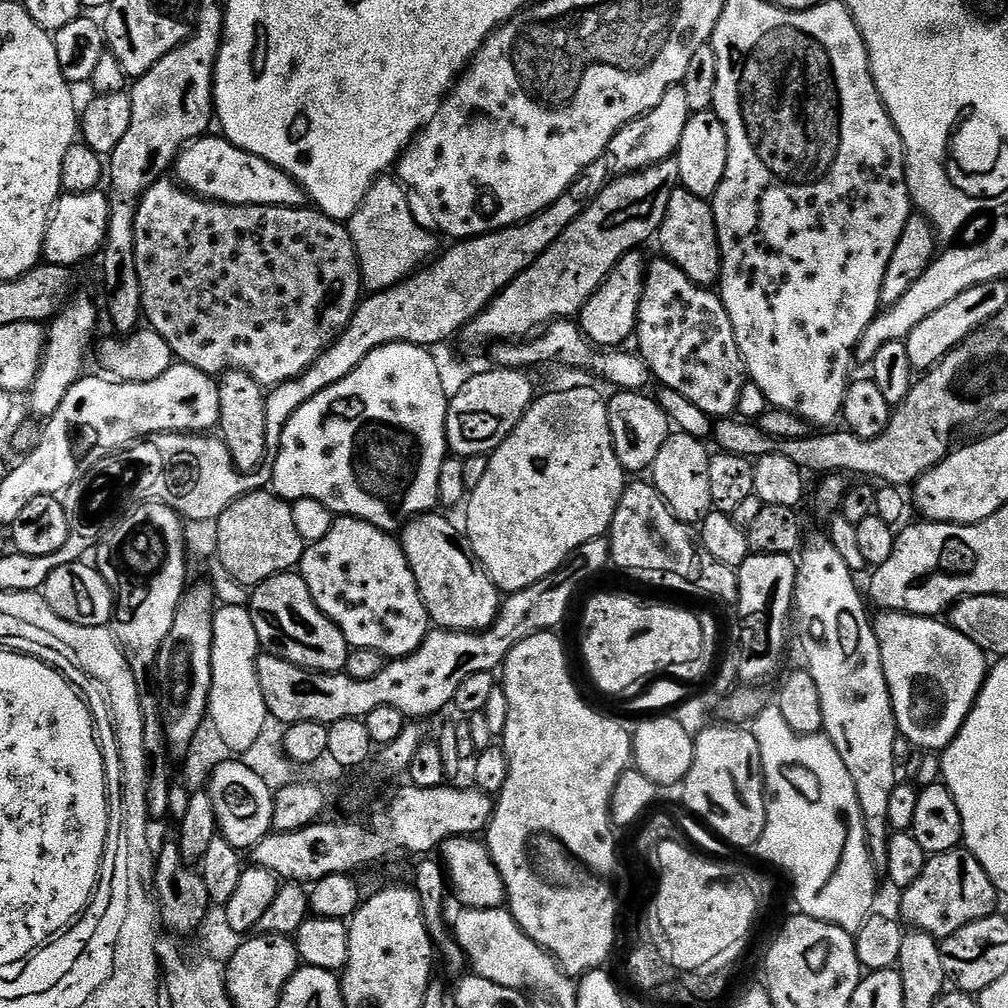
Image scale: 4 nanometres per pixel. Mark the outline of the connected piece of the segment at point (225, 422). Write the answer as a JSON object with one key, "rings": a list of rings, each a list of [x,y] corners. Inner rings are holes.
{"rings":[[[226,372],[219,377],[220,422],[218,425],[226,455],[241,472],[254,472],[265,463],[264,455],[270,452],[268,446],[268,423],[264,413],[265,389],[254,382],[245,372]]]}

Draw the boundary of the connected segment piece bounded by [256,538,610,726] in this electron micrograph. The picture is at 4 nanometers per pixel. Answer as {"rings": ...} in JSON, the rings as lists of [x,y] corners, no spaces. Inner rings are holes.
{"rings":[[[607,539],[586,542],[586,546],[578,546],[578,550],[571,552],[568,561],[554,570],[554,574],[505,595],[496,620],[483,632],[429,631],[418,651],[385,663],[378,674],[365,680],[355,680],[344,672],[316,672],[312,668],[298,666],[279,654],[261,654],[256,657],[257,684],[267,715],[281,720],[284,726],[298,722],[329,725],[351,716],[363,718],[378,706],[394,706],[394,710],[406,718],[432,716],[451,705],[454,690],[458,690],[462,678],[470,678],[470,674],[496,672],[518,642],[539,632],[559,629],[576,587],[587,576],[602,571],[609,564]]]}

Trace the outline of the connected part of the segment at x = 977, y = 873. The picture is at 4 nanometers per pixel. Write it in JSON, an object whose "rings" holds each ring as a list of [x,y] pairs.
{"rings":[[[963,846],[929,855],[922,874],[918,874],[918,882],[903,889],[901,896],[904,897],[900,900],[899,915],[903,923],[912,924],[908,926],[915,931],[937,938],[954,934],[962,930],[962,926],[978,922],[997,911],[996,888],[990,882],[986,870],[982,870],[978,858],[974,858],[974,854],[970,854]]]}

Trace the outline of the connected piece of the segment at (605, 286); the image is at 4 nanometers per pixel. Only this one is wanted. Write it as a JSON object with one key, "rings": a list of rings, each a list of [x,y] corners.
{"rings":[[[643,251],[627,252],[610,270],[610,274],[602,282],[599,290],[591,296],[578,313],[578,323],[581,332],[593,344],[604,350],[616,350],[633,339],[638,318],[638,306],[644,289],[644,274],[646,259]]]}

